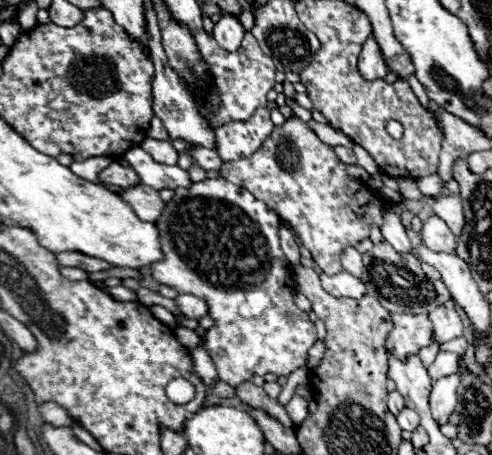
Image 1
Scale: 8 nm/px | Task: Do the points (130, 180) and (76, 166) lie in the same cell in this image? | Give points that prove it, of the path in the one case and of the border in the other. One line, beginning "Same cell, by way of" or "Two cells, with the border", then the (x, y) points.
Two cells, with the border (115, 160), (98, 174), (98, 178), (100, 178), (102, 184), (110, 184), (120, 188)

